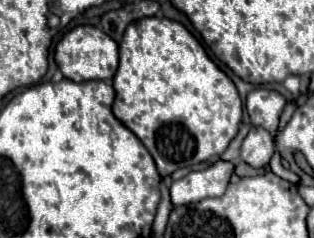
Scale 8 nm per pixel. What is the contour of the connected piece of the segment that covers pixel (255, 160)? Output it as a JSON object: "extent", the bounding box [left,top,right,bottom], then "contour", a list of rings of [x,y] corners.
{"extent":[241,126,275,168],"contour":[[[253,126],[241,144],[241,160],[253,168],[263,168],[269,164],[275,150],[275,138],[263,126]]]}

